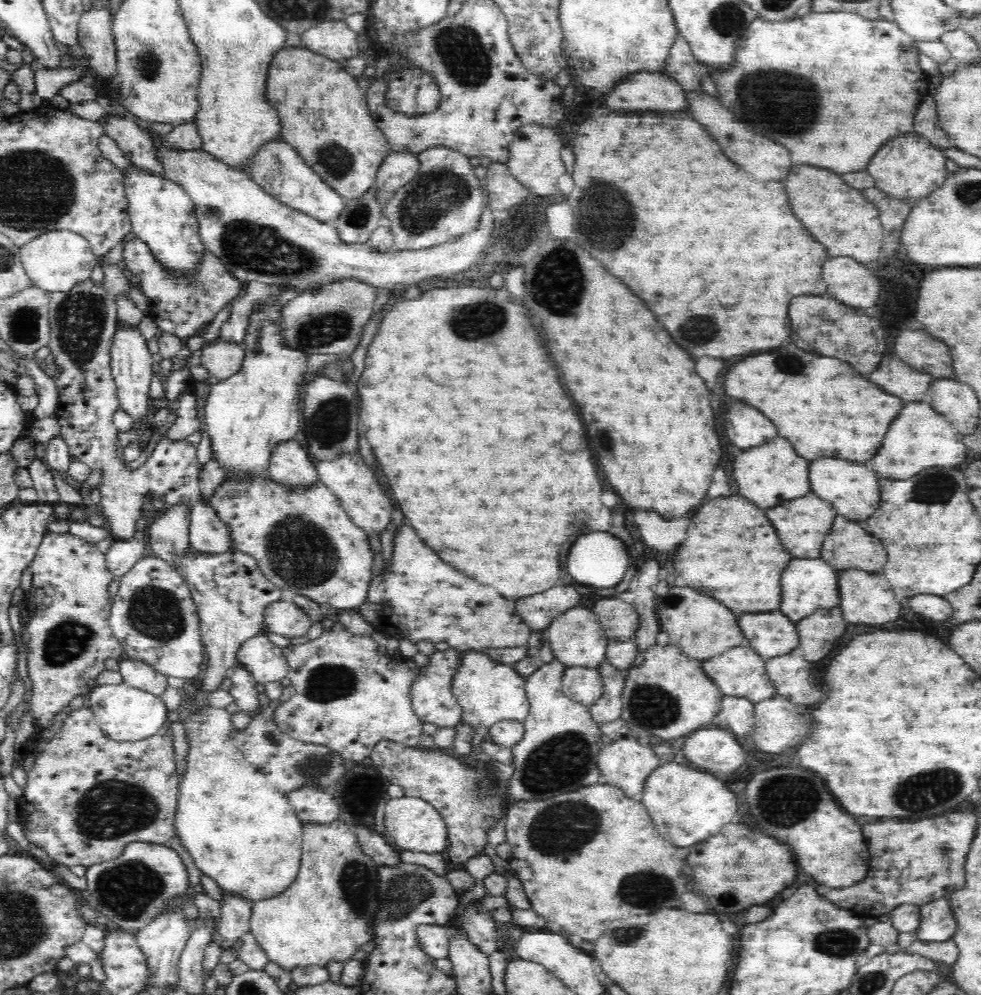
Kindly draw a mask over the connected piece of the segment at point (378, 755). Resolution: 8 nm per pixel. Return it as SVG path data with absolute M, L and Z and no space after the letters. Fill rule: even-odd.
M386 738L374 744L369 758L388 778L388 782L402 787L411 797L429 802L441 814L447 828L449 852L446 860L450 866L464 867L470 858L484 854L488 844L485 830L494 821L503 821L508 802L506 797L499 794L480 797L477 790L479 781L486 783L491 790L495 787L485 770L466 763L457 755L454 756L452 751L412 748Z

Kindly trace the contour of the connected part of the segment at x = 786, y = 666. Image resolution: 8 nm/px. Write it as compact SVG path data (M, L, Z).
M796 647L786 654L779 654L778 656L767 658L764 666L766 676L774 685L776 695L786 697L795 705L809 706L813 705L814 701L822 702L824 693L817 694L816 690L818 690L818 681L824 681L824 679L814 676L812 664L806 662L801 648Z

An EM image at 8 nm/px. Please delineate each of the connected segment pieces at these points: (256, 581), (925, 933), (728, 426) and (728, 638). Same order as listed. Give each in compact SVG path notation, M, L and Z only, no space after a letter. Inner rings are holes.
M189 551L186 556L176 560L178 574L187 582L192 602L195 604L198 620L199 635L203 648L208 654L208 664L204 670L203 690L219 689L222 680L228 676L228 668L236 667L234 655L242 641L258 634L264 627L264 609L274 601L280 601L282 589L268 582L258 571L253 558L236 551L221 553L200 553Z
M936 897L920 905L919 913L920 922L916 933L921 941L948 940L954 934L956 923L947 898Z
M742 402L728 406L724 412L724 436L728 442L736 448L750 448L766 442L768 438L774 438L774 426L770 420L752 406L746 406Z
M670 588L664 596L656 596L655 613L660 630L668 634L671 645L676 645L686 656L705 661L722 654L733 646L744 644L743 634L736 624L736 613L700 594L694 588Z

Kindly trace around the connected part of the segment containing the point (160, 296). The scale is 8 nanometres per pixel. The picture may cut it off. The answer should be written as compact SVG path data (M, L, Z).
M130 238L124 244L126 269L136 274L142 282L142 290L149 300L150 318L158 328L181 338L190 337L204 330L220 310L224 310L240 294L240 283L234 275L226 270L224 264L208 249L199 256L198 266L186 274L178 274L161 264L149 247L138 238Z

